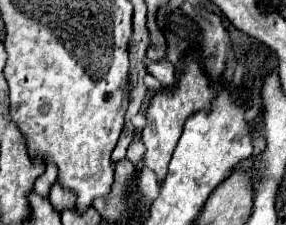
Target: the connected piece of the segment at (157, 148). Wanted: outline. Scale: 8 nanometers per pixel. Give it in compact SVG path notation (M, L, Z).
M187 56L183 72L179 76L179 82L173 90L163 90L157 92L151 98L151 104L147 108L147 126L141 132L141 140L145 144L145 154L143 154L143 166L153 168L153 172L157 174L157 182L161 184L165 174L167 174L167 164L171 160L178 140L181 136L185 121L189 116L193 116L199 110L211 110L211 100L213 100L213 92L209 86L209 78L201 72L199 64Z

